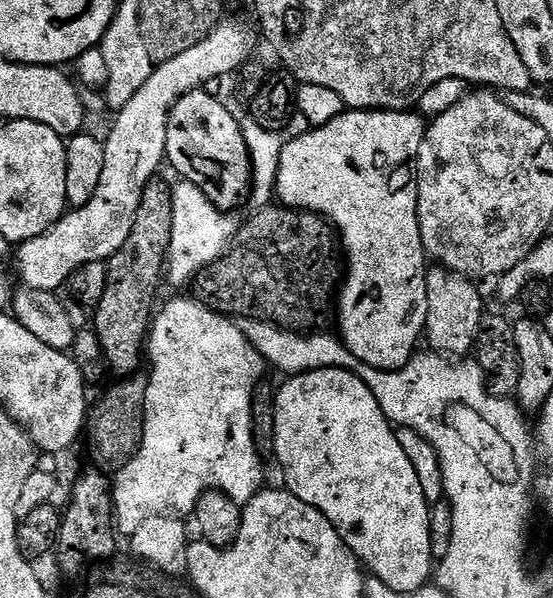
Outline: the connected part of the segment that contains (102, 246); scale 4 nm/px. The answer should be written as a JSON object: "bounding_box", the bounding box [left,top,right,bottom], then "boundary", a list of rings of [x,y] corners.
{"bounding_box":[18,18,261,293],"boundary":[[[224,18],[204,40],[197,42],[193,50],[185,50],[185,54],[177,54],[177,58],[169,58],[169,62],[152,67],[149,82],[133,94],[133,98],[124,108],[118,109],[115,125],[111,133],[105,136],[105,166],[101,169],[101,183],[97,186],[97,194],[85,202],[85,206],[71,208],[45,234],[33,238],[29,242],[18,245],[19,276],[26,287],[42,292],[58,293],[66,285],[67,280],[81,266],[89,262],[106,262],[110,260],[129,238],[137,218],[137,206],[141,206],[141,194],[145,194],[145,186],[156,179],[159,163],[164,163],[167,154],[167,123],[169,112],[185,94],[198,92],[209,78],[227,78],[235,74],[243,64],[256,55],[256,48],[261,43],[260,33],[256,25],[247,20],[230,20]]]}

